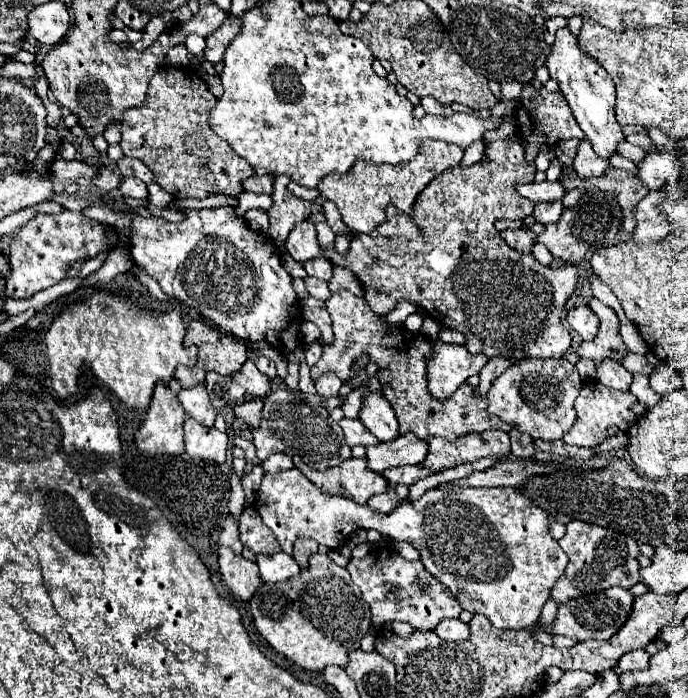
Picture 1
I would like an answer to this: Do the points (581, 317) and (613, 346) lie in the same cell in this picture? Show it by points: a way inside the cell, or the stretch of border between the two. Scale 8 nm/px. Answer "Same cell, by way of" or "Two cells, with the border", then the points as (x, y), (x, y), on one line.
Two cells, with the border (582, 341), (592, 341), (593, 339), (595, 339), (600, 327), (599, 318), (595, 315), (595, 313), (591, 311), (591, 308), (588, 308), (587, 305)

